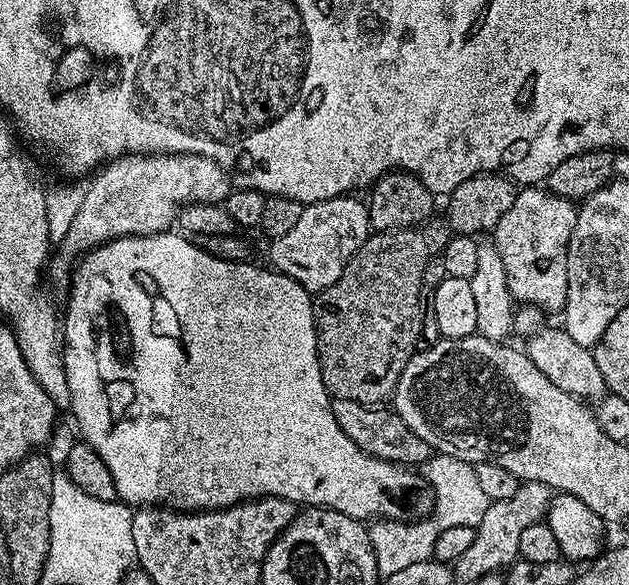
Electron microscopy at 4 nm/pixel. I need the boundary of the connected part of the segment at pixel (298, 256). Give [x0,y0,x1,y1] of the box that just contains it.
[270,194,371,295]

